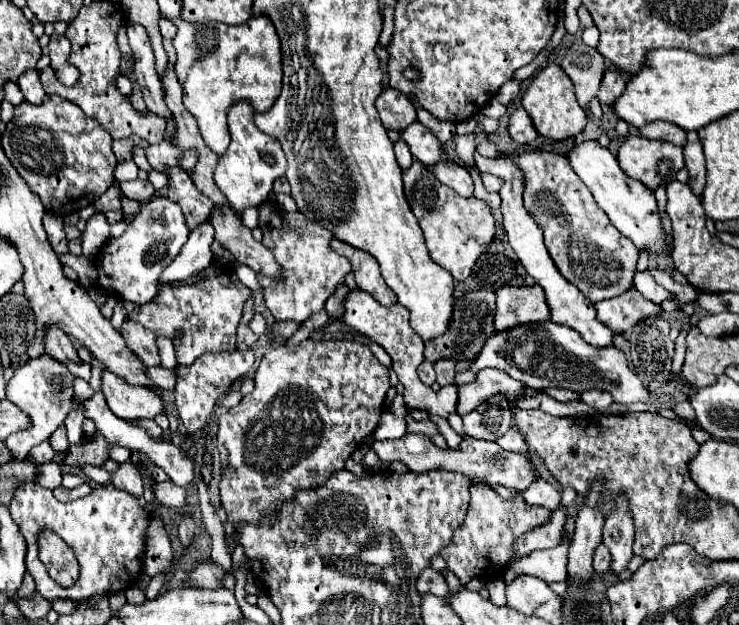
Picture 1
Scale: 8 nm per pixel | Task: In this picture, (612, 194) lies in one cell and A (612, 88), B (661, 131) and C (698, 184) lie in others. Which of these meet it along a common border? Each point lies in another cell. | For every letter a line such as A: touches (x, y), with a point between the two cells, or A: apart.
A: apart
B: apart
C: apart

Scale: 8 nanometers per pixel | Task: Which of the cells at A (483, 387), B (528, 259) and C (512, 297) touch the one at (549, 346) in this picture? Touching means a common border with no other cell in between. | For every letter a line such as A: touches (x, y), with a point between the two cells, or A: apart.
A: touches (505, 373)
B: touches (579, 334)
C: touches (522, 324)

